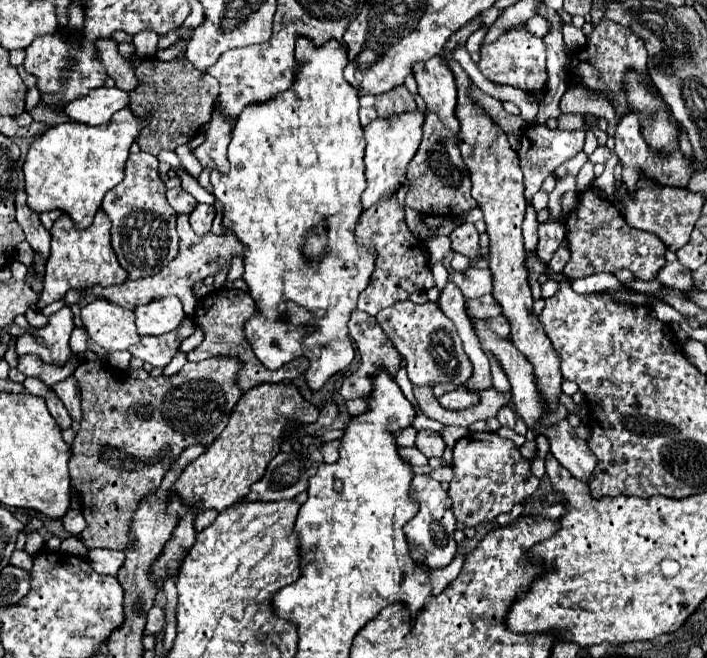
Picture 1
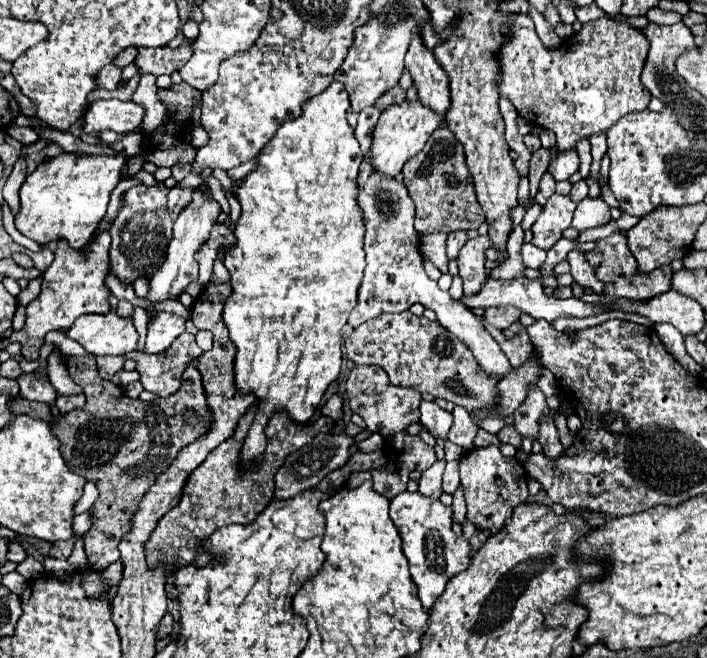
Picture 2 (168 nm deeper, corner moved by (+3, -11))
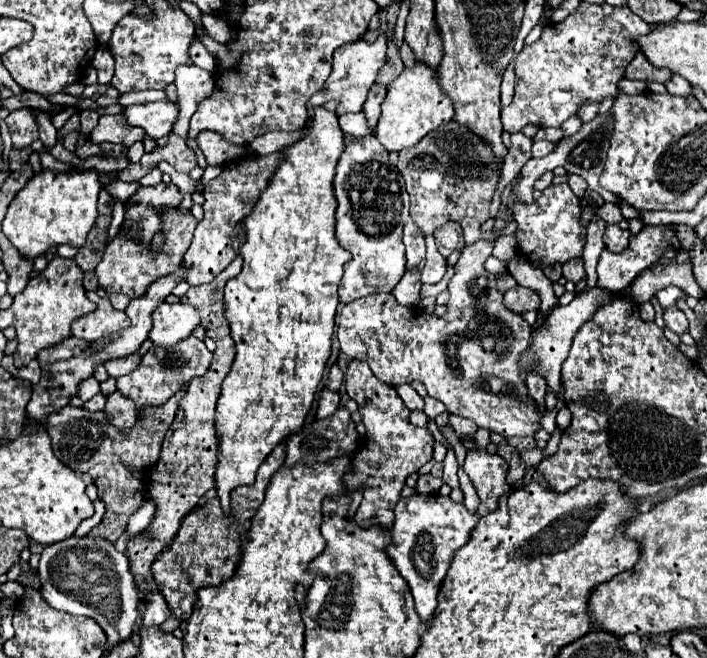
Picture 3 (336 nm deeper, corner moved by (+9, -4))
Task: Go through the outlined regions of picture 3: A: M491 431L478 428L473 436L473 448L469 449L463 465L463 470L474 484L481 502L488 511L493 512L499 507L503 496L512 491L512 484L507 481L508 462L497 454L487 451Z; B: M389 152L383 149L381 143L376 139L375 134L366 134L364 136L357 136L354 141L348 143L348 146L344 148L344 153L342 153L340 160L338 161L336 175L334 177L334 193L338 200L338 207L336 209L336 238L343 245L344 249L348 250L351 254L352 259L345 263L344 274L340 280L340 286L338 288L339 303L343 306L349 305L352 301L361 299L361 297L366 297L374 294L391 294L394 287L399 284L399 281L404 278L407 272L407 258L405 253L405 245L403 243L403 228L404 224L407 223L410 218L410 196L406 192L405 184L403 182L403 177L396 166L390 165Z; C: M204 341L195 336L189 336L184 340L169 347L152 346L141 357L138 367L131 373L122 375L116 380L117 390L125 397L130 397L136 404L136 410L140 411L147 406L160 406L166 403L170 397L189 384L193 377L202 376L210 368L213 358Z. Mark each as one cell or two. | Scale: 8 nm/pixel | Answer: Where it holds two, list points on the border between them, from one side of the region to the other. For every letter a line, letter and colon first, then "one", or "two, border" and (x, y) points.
A: one
B: one
C: one

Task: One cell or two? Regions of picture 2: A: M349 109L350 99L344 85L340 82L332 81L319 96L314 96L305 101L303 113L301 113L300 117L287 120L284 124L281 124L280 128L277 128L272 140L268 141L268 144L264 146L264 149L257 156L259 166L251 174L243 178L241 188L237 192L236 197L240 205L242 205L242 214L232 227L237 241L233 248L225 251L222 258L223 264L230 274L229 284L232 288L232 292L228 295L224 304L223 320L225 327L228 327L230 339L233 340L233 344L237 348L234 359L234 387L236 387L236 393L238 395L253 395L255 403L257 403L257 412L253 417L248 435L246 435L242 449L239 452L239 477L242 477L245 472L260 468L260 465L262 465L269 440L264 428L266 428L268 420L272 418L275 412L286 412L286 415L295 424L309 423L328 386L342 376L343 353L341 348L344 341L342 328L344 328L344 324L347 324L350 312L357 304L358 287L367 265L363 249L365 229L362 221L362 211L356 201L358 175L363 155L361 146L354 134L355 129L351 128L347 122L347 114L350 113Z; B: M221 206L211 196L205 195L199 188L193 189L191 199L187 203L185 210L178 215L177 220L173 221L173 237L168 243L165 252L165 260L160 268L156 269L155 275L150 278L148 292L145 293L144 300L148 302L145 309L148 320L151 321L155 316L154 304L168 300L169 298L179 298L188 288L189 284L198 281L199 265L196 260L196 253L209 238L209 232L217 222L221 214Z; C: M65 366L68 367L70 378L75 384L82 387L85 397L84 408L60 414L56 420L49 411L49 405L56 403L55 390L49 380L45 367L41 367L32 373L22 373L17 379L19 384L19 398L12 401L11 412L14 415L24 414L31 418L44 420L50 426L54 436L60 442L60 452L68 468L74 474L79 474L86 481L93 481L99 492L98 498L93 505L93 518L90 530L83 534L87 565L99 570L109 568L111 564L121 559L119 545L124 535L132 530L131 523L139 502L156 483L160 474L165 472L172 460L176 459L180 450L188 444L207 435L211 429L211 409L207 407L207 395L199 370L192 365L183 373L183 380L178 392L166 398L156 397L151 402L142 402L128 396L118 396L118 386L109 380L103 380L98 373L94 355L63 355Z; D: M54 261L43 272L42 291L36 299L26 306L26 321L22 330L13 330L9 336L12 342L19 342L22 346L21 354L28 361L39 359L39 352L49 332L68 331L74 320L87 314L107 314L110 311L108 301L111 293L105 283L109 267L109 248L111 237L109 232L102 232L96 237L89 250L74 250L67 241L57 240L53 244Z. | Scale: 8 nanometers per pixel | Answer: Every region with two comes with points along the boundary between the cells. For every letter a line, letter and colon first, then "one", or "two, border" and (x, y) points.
A: one
B: one
C: two, border (19, 398), (41, 401), (48, 405)
D: one

